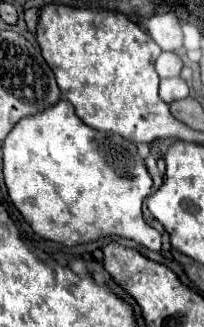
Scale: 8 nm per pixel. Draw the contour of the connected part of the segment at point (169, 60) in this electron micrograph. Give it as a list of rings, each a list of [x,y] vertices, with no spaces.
[[[161,52],[161,56],[155,62],[155,70],[157,70],[157,74],[161,78],[179,76],[181,68],[183,68],[183,62],[181,62],[181,58],[175,52]]]

